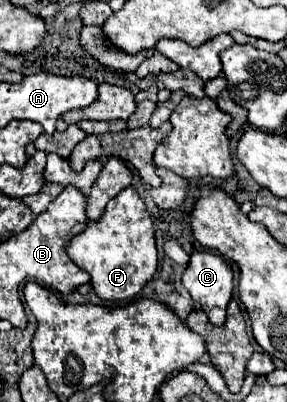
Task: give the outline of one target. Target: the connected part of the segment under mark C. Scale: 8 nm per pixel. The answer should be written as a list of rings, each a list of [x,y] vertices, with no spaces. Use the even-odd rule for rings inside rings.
[[[209,251],[193,253],[183,273],[183,285],[211,323],[225,323],[227,303],[233,295],[233,269],[221,255]]]

